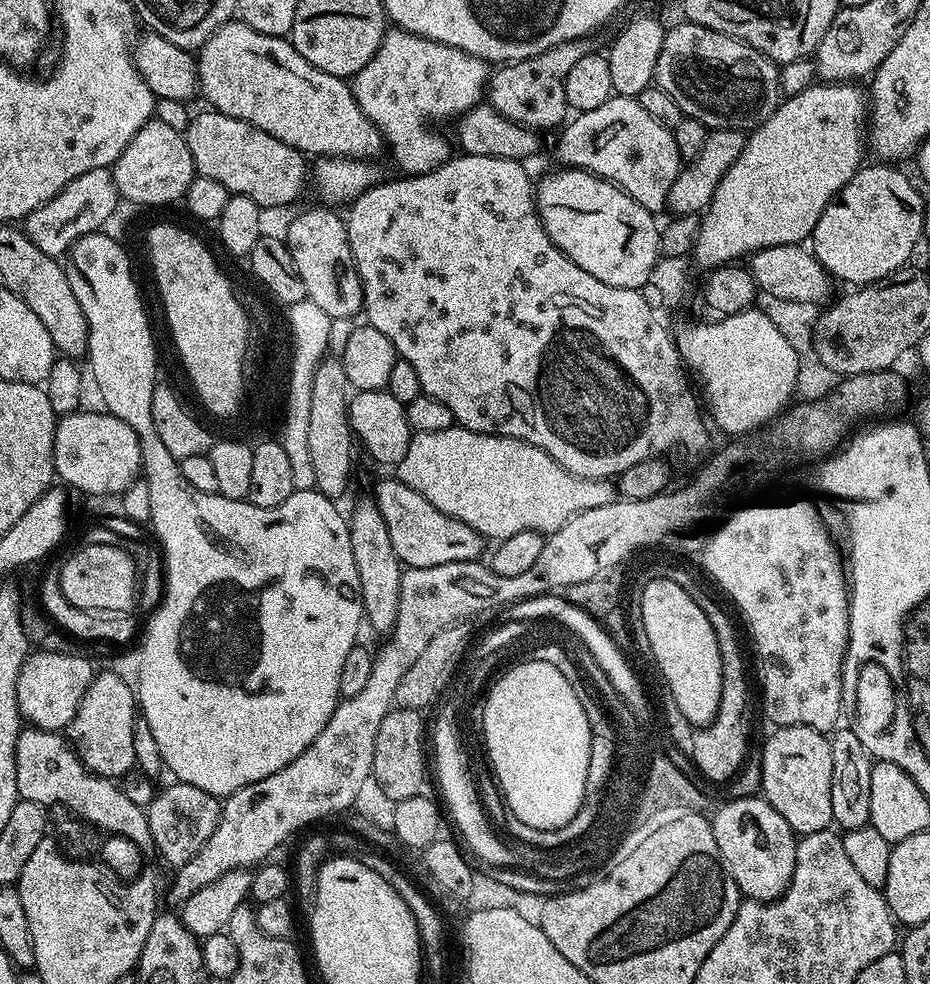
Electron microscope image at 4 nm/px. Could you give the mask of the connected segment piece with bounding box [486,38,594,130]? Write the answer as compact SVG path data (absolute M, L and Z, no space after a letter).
M588 38L562 42L562 46L554 46L542 54L534 54L534 58L513 60L497 67L488 78L487 103L510 122L518 122L522 126L537 130L556 127L559 129L570 112L564 89L566 74L570 74L578 58L593 51L592 42Z

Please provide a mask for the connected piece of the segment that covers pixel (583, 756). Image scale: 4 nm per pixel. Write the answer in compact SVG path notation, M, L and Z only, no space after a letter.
M527 664L509 674L492 691L490 712L486 714L490 729L492 761L500 771L502 788L508 792L510 810L525 824L554 826L568 822L584 805L584 791L590 783L591 724L582 702L571 686L571 679L562 672L548 672L548 664Z

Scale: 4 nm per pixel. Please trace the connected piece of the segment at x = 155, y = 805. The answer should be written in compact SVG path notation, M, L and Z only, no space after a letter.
M172 782L169 788L161 787L146 809L155 851L160 851L161 858L172 864L173 869L190 862L194 854L206 846L210 834L214 834L220 821L221 807L217 797L206 794L206 790L198 790L198 786Z

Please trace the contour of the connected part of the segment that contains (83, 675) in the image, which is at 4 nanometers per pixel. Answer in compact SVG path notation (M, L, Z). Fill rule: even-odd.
M33 651L24 659L18 674L16 693L21 717L33 728L63 733L74 718L93 675L94 667L84 656L75 656L72 652Z

